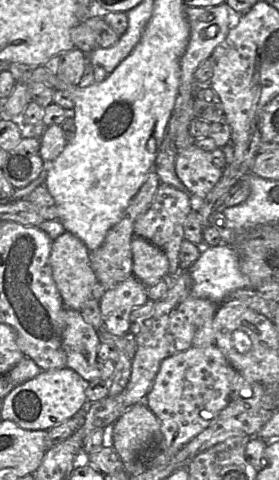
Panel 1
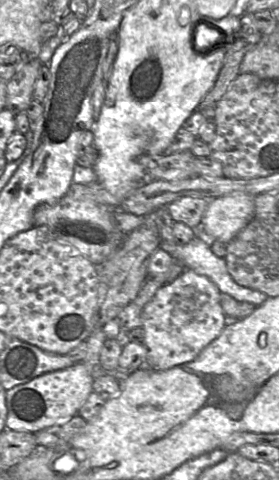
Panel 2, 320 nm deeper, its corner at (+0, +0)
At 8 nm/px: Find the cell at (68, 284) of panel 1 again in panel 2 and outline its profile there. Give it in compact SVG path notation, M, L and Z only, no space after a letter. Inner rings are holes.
M95 329L85 340L87 355L84 360L64 369L43 373L25 384L6 390L6 428L36 433L46 427L64 424L78 415L79 409L93 392L97 368L100 368L100 351L105 340L101 329Z

